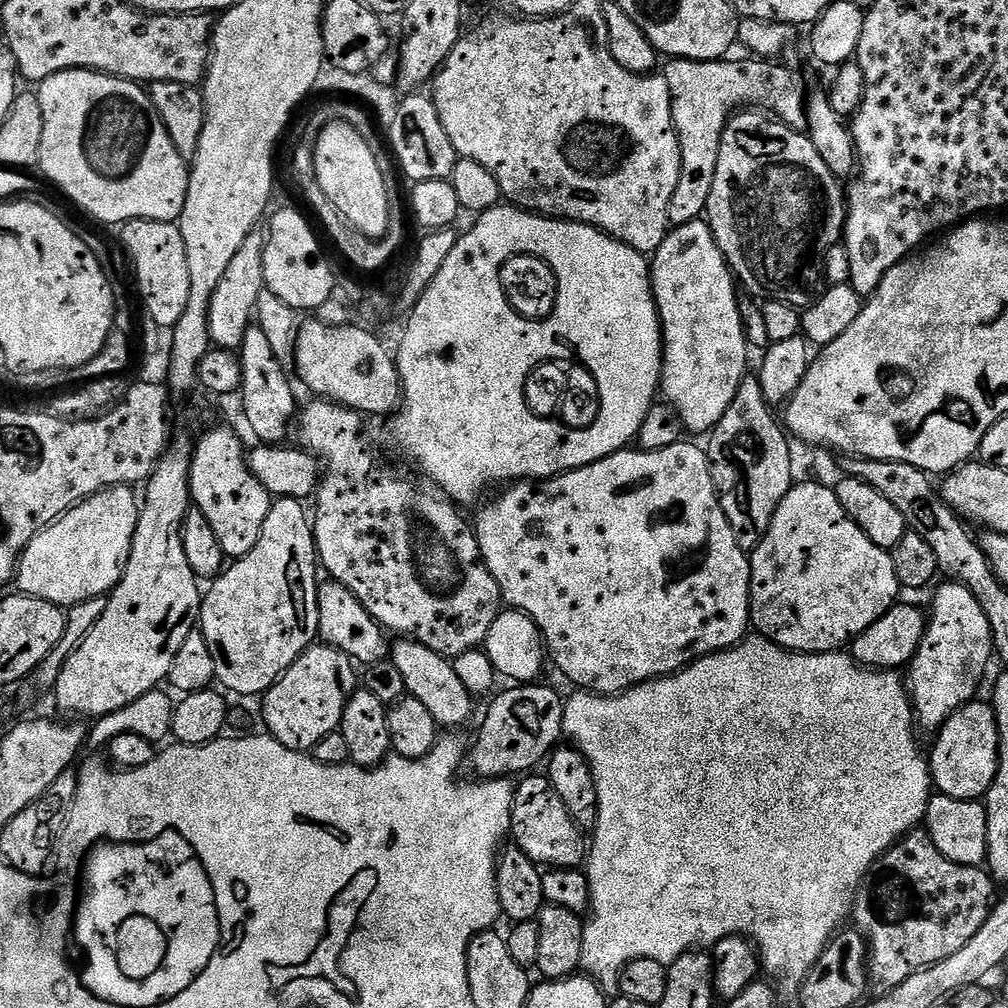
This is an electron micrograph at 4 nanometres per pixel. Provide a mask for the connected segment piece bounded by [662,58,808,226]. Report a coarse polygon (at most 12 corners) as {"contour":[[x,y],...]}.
{"contour":[[780,62],[662,68],[680,143],[669,225],[705,215],[728,121],[763,110],[808,126],[806,87]]}

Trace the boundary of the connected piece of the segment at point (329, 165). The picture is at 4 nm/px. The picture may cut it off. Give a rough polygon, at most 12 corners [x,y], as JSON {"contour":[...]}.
{"contour":[[352,125],[321,131],[319,191],[364,236],[388,230],[390,184]]}

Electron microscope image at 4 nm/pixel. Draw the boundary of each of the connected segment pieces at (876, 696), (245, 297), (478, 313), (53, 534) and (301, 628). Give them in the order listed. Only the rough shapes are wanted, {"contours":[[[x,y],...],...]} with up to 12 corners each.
{"contours":[[[759,634],[564,730],[583,975],[799,993],[934,792],[901,673]],[[263,231],[251,232],[210,298],[208,333],[239,349],[264,286]],[[479,213],[407,313],[397,446],[457,506],[635,441],[650,264]],[[131,487],[81,500],[26,546],[14,584],[107,597],[138,526]],[[273,499],[207,585],[221,689],[263,697],[317,643],[310,512]]]}

